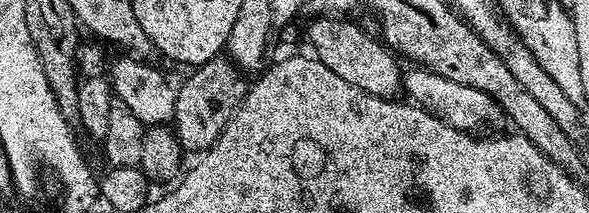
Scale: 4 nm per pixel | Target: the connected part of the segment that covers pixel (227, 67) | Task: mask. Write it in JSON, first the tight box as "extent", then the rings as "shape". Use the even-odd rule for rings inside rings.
{"extent":[171,58,239,149],"shape":[[[214,58],[208,60],[206,64],[194,67],[193,72],[185,81],[181,88],[176,89],[175,99],[171,109],[171,120],[175,125],[175,135],[186,149],[202,149],[206,145],[211,145],[219,134],[223,113],[221,114],[221,103],[225,100],[225,95],[229,92],[229,87],[236,82],[239,72],[228,59]]]}

